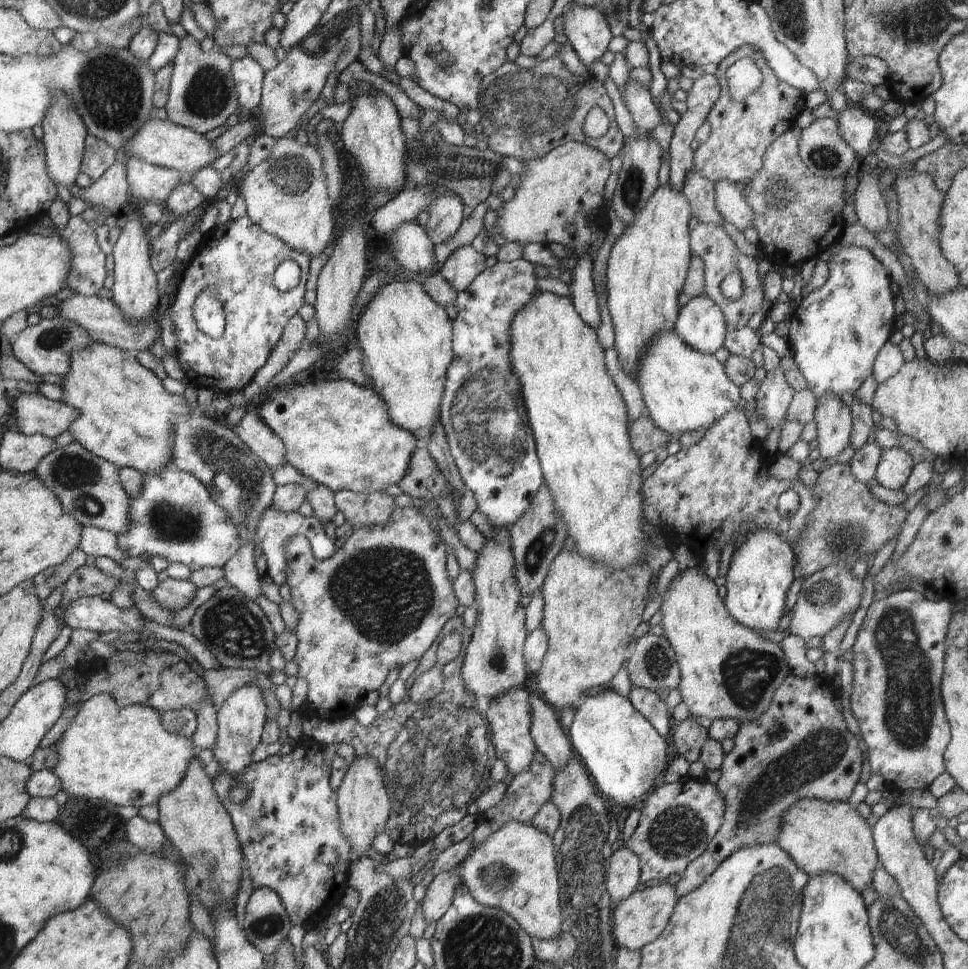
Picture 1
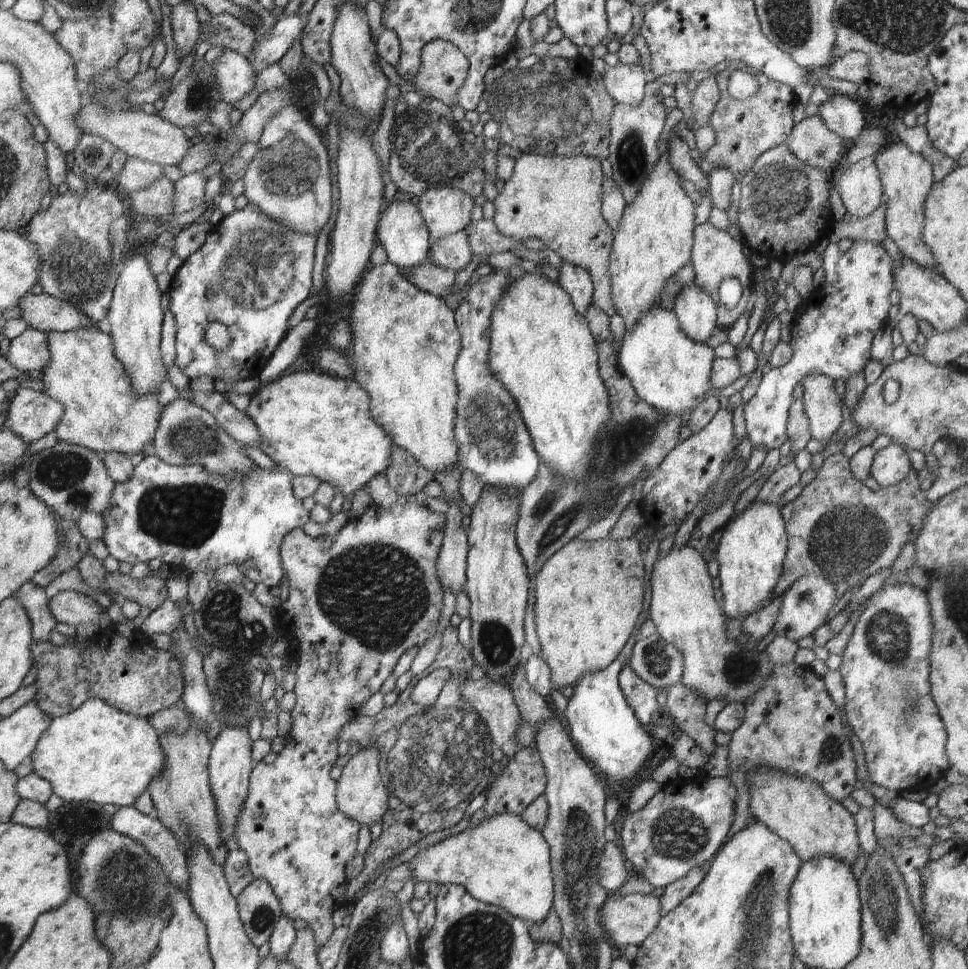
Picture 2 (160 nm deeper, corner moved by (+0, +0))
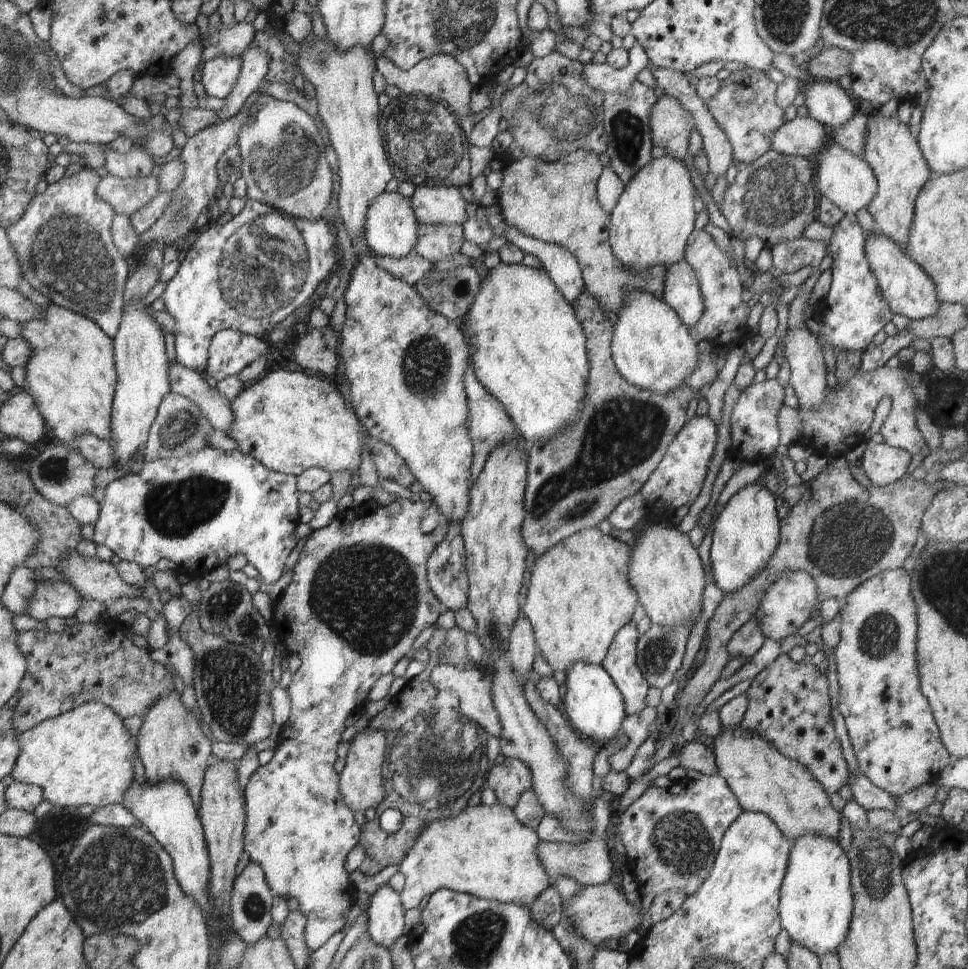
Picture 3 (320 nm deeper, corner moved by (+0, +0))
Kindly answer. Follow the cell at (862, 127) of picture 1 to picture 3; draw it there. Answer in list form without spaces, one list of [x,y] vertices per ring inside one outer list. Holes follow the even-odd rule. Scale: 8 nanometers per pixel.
[[[813,80],[803,88],[809,116],[828,130],[836,130],[858,114],[845,90],[832,81]]]

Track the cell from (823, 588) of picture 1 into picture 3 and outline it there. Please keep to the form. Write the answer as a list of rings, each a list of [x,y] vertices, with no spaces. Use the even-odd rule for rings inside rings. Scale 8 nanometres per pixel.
[[[786,571],[776,579],[762,596],[756,618],[766,639],[780,641],[796,635],[797,630],[810,618],[814,605],[820,601],[814,579],[804,571]]]

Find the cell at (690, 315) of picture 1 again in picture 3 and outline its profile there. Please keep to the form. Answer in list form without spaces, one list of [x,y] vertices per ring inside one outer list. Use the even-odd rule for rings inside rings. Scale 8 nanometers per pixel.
[[[686,260],[666,267],[663,301],[688,328],[694,328],[704,314],[704,300],[694,270]]]

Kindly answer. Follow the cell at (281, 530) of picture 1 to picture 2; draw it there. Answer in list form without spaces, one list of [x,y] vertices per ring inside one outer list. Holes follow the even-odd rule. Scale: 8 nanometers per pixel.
[[[147,453],[145,457],[133,468],[133,475],[125,483],[116,483],[112,494],[110,495],[109,508],[101,514],[105,520],[103,541],[108,549],[109,555],[114,556],[119,562],[129,562],[132,565],[138,563],[147,563],[152,559],[160,559],[163,563],[171,566],[182,566],[184,570],[194,573],[196,570],[210,569],[215,571],[226,565],[240,565],[245,560],[254,560],[256,568],[259,570],[260,581],[264,586],[271,589],[273,586],[279,586],[280,580],[285,576],[282,568],[282,559],[280,556],[281,542],[284,536],[297,528],[303,528],[304,524],[311,523],[309,512],[303,507],[303,502],[294,496],[291,480],[293,474],[288,471],[273,471],[262,467],[256,467],[253,471],[245,475],[236,475],[229,477],[220,473],[210,473],[201,464],[195,465],[169,465],[166,461],[160,460],[155,454]]]

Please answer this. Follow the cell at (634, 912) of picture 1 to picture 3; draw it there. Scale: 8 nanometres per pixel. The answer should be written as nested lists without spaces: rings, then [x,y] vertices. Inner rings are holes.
[[[611,882],[598,886],[586,886],[578,896],[568,900],[566,916],[570,916],[570,922],[578,934],[582,934],[586,940],[598,945],[608,939],[626,938],[632,930],[641,927],[642,908],[636,909],[630,904],[623,892],[620,892]]]

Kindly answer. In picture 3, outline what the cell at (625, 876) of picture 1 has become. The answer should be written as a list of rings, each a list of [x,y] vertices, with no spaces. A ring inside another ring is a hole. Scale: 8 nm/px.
[[[593,837],[592,840],[582,842],[582,844],[552,844],[540,841],[536,852],[538,852],[538,858],[542,860],[542,866],[546,868],[548,876],[552,880],[556,876],[572,876],[582,886],[598,886],[610,882],[611,874],[614,872],[610,857],[611,845],[612,843],[604,837]]]

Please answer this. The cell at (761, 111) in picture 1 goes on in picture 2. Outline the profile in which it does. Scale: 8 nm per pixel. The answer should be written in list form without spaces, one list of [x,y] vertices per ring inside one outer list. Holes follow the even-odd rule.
[[[730,61],[725,70],[715,76],[715,79],[719,86],[720,98],[708,120],[708,124],[715,132],[715,144],[707,152],[700,154],[696,163],[706,175],[714,167],[724,167],[740,177],[754,166],[756,159],[763,152],[789,140],[795,125],[792,110],[797,103],[797,98],[791,86],[772,80],[764,76],[764,73],[756,72],[754,68],[742,61]],[[735,70],[748,72],[757,80],[758,90],[746,100],[734,100],[729,95],[729,75]]]

